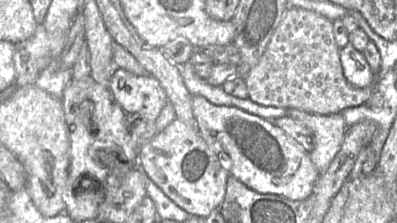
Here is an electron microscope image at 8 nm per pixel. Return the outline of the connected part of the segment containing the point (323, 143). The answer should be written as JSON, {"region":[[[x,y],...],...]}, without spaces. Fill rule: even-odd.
{"region":[[[298,109],[287,110],[291,118],[312,132],[314,147],[309,156],[320,175],[323,174],[341,149],[345,137],[347,125],[342,113],[321,115]]]}

